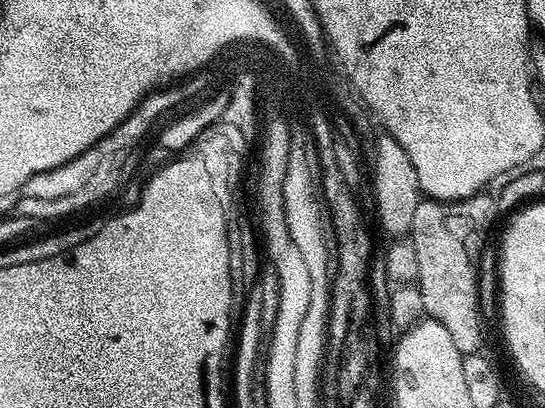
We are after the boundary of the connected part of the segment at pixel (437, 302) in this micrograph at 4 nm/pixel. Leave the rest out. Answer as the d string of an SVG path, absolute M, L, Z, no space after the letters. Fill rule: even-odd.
M481 191L474 197L464 197L461 201L437 201L422 199L418 207L414 207L414 223L410 240L417 252L418 275L416 281L420 287L424 312L431 320L440 321L442 327L454 339L454 347L461 355L477 352L484 341L484 329L480 326L480 293L476 290L476 248L480 241L476 236L484 233L492 225L498 214L497 202Z

